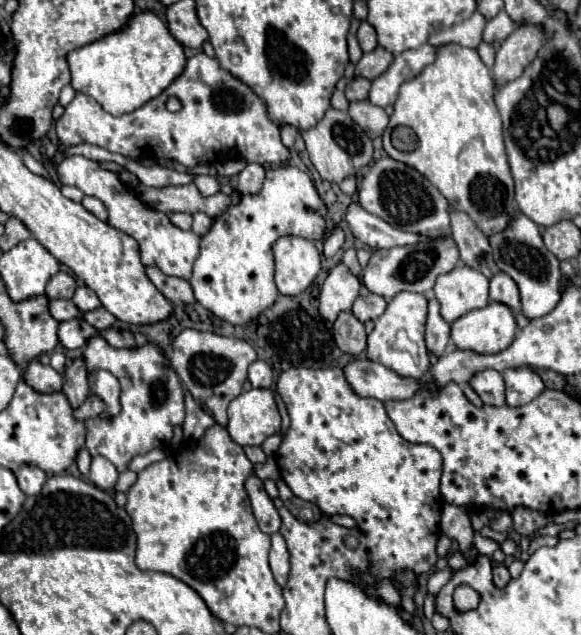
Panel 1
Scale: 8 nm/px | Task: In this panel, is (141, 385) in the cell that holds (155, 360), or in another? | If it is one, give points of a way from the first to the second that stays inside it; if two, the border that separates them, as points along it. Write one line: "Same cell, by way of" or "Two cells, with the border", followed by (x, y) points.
Same cell, by way of (135, 362), (139, 385)

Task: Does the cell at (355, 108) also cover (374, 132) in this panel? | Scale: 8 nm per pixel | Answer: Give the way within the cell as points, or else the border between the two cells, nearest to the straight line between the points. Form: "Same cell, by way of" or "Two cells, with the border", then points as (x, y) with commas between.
Same cell, by way of (373, 117)

